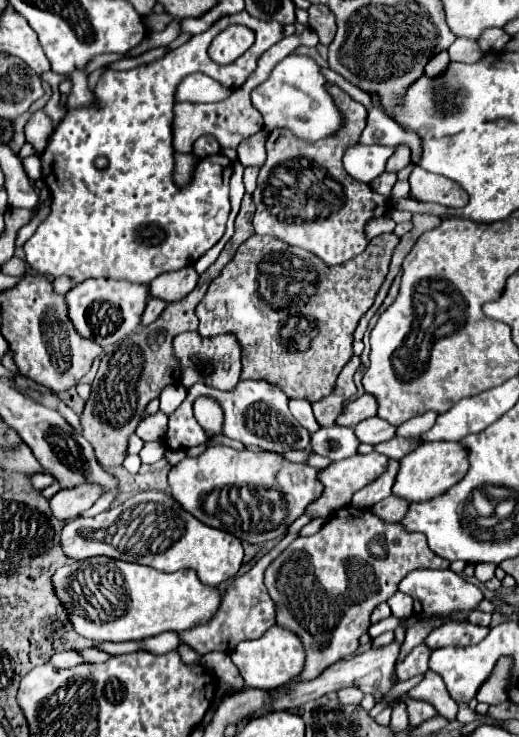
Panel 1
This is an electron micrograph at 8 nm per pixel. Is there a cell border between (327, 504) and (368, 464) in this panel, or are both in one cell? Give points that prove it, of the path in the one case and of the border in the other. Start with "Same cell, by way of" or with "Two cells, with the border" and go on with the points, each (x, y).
Same cell, by way of (344, 482)

